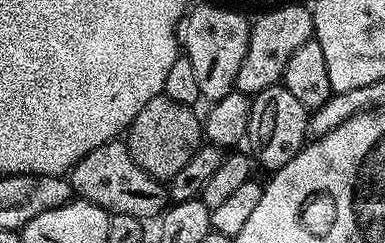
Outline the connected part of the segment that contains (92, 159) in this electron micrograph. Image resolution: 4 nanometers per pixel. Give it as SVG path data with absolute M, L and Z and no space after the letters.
M119 139L98 146L72 167L73 193L79 199L102 206L108 213L130 214L141 218L159 217L169 207L170 197L165 185L146 172L131 156L127 143Z

